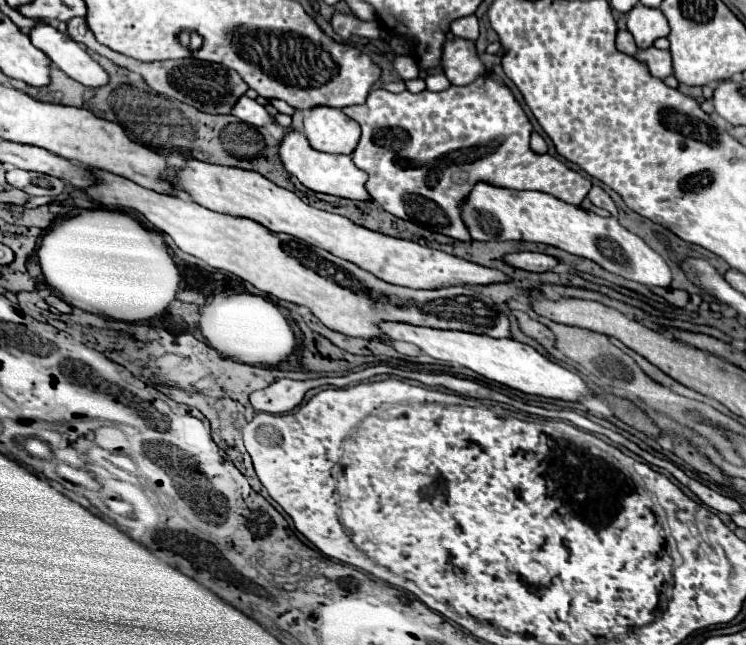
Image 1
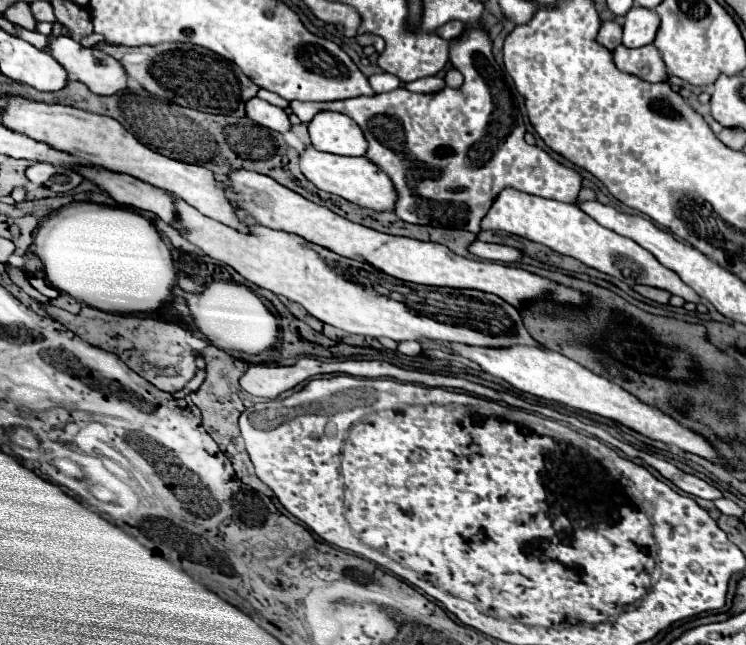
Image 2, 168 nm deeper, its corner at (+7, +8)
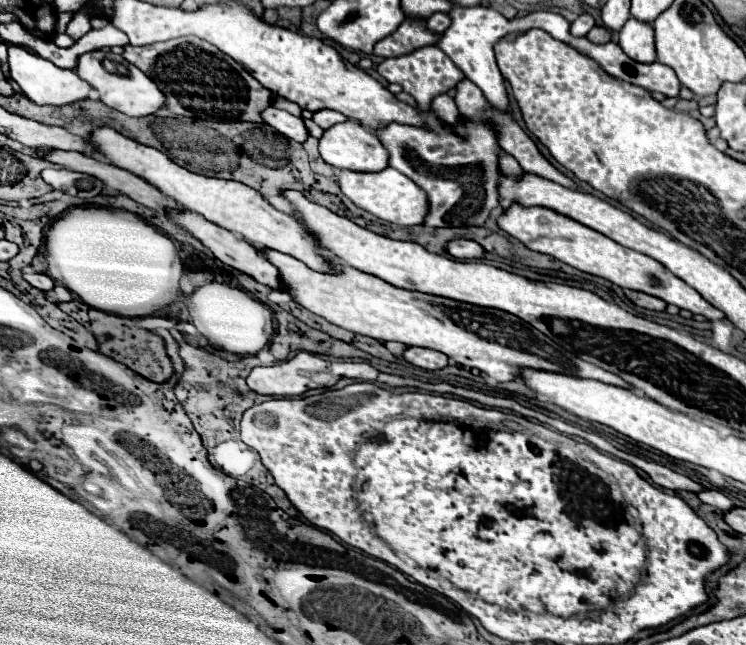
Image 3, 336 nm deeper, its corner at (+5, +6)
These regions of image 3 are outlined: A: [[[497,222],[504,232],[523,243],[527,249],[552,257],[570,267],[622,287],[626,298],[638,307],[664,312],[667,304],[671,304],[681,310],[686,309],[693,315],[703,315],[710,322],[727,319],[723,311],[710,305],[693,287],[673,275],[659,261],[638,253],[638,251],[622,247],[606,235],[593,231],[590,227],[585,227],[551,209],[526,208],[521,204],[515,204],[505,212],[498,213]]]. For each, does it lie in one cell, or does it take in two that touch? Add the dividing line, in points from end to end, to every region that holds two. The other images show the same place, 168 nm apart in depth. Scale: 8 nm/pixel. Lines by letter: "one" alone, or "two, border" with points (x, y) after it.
A: two, border (624, 290), (632, 289), (646, 292), (657, 296), (666, 304)

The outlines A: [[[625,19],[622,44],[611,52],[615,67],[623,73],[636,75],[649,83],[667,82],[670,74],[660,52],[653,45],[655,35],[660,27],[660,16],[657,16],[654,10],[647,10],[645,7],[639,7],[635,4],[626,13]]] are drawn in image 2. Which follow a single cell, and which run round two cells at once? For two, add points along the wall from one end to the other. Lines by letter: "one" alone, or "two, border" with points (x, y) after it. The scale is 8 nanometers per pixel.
A: two, border (622, 44), (628, 47), (652, 44)

